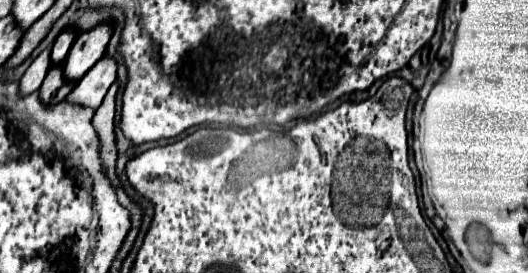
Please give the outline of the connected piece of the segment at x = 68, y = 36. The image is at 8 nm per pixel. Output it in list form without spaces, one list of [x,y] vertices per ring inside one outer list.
[[[74,27],[64,29],[64,33],[60,33],[60,35],[58,35],[50,54],[53,64],[59,64],[66,58],[68,49],[70,49],[70,45],[72,45],[72,41],[74,41],[74,37],[76,37],[76,35],[78,35],[78,33],[76,33],[76,29],[74,29]]]

